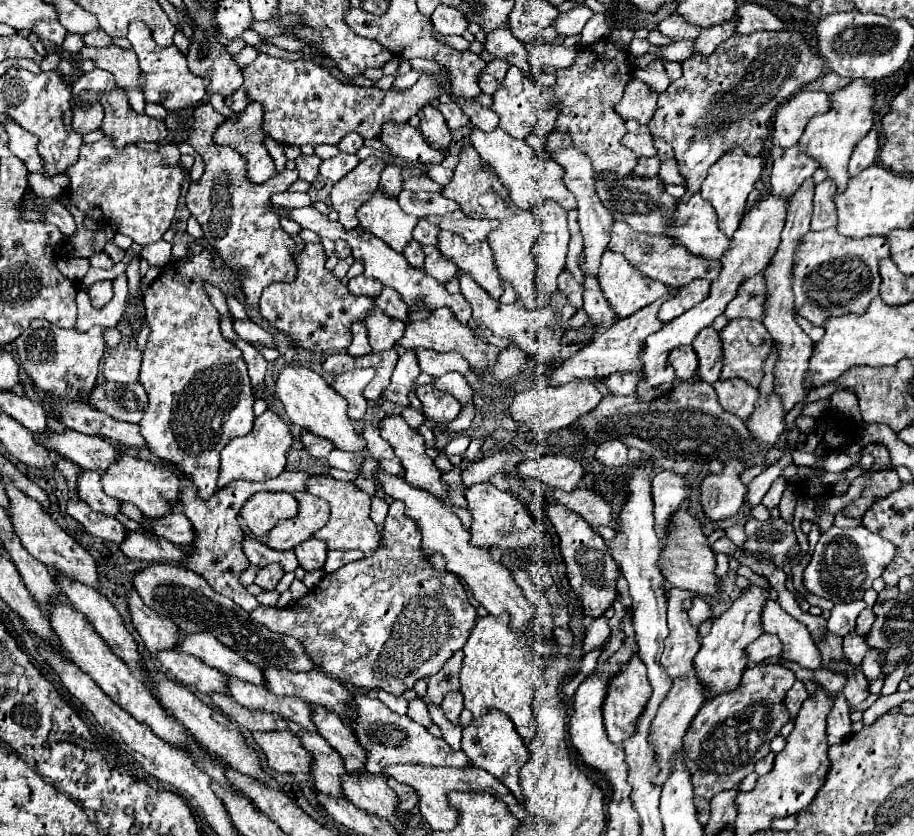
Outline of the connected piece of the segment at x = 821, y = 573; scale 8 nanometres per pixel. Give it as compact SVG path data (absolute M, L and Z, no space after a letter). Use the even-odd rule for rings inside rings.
M831 525L827 531L821 533L819 543L815 545L815 555L811 557L811 563L805 569L803 583L807 591L827 597L833 603L849 603L863 599L863 593L871 587L871 583L881 577L883 569L893 561L897 555L897 547L883 537L877 537L877 533L871 533L867 527L849 527L841 529Z

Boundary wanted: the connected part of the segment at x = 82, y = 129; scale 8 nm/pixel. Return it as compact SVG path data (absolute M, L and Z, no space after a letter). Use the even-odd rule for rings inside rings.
M99 101L81 103L77 109L73 107L73 129L77 129L79 133L89 133L101 127L101 121L103 121L103 107L99 105Z

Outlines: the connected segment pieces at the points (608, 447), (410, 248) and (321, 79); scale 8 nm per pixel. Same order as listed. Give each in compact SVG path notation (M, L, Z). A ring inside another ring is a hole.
M609 439L597 447L595 459L607 467L619 467L619 465L627 463L627 453L629 453L629 449L625 443L621 443L617 439Z
M409 241L409 245L403 249L403 255L407 257L407 261L413 265L413 267L417 267L417 269L421 269L423 267L423 249L421 249L421 245L417 245L417 241Z
M261 53L251 65L243 67L243 85L241 89L237 89L237 93L233 93L233 97L227 97L225 103L229 105L229 109L233 113L239 113L247 107L249 101L259 101L265 109L265 131L269 133L271 139L275 139L281 145L319 145L319 143L337 143L341 141L347 133L355 131L359 133L363 139L377 139L381 135L381 129L385 123L395 121L395 123L405 123L409 121L409 117L417 115L417 111L427 105L433 99L439 99L443 95L443 85L449 81L449 73L443 75L421 75L419 81L405 89L377 89L377 87L357 87L351 83L341 83L339 79L335 79L327 69L315 65L309 59L297 59L297 61L285 61L281 57L271 57L267 53Z

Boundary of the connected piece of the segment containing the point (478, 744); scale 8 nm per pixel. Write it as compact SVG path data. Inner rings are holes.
M493 709L487 715L473 719L467 727L463 727L461 749L465 749L465 753L469 755L469 759L473 761L475 767L481 767L487 773L491 773L493 777L497 777L521 803L521 801L525 801L525 797L521 793L519 771L521 771L521 765L525 765L525 761L529 759L529 749L523 743L525 741L519 737L519 733L515 731L515 725L509 721L509 717L503 715L501 711Z

